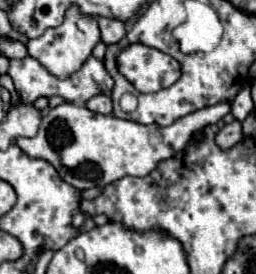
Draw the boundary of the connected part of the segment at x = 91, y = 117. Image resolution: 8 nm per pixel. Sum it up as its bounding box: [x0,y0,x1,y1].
[17,102,231,190]

